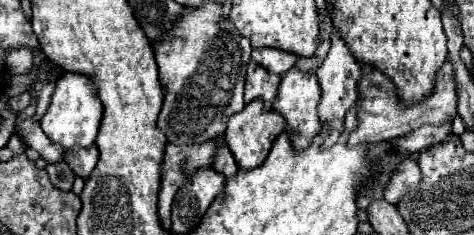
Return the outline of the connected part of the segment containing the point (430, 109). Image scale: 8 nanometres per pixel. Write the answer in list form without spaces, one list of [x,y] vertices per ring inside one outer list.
[[[444,64],[438,72],[438,80],[436,80],[436,88],[434,88],[434,96],[428,96],[428,100],[414,104],[414,106],[402,106],[398,102],[398,96],[394,92],[394,84],[390,80],[386,80],[384,74],[380,74],[378,70],[372,68],[364,68],[364,74],[358,82],[358,126],[356,130],[348,136],[348,144],[350,146],[358,146],[358,144],[374,144],[374,142],[384,142],[384,140],[392,140],[398,136],[408,134],[414,128],[420,128],[424,124],[446,124],[452,122],[454,116],[458,114],[456,104],[458,104],[458,94],[456,94],[456,76],[454,76],[454,66],[452,64]]]

